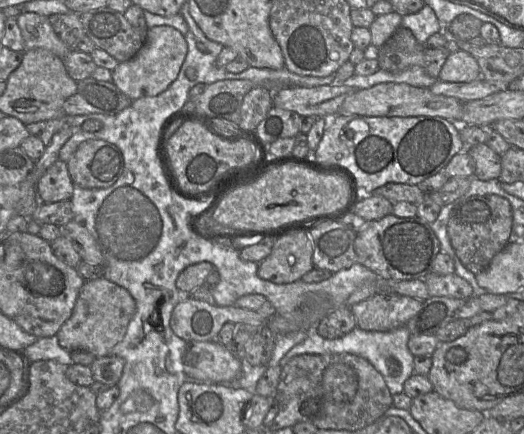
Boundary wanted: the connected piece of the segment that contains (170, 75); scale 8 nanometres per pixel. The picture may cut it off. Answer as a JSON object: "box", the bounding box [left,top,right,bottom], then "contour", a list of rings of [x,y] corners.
{"box":[112,25,186,101],"contour":[[[165,25],[148,28],[145,42],[137,54],[112,71],[112,83],[132,101],[156,96],[176,79],[186,54],[186,40],[177,29]]]}

